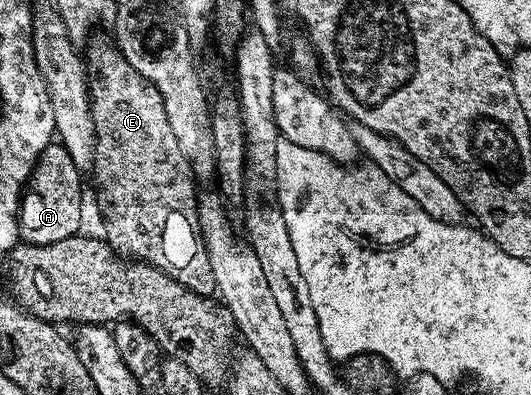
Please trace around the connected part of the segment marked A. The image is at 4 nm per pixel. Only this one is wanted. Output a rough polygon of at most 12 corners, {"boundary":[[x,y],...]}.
{"boundary":[[48,144],[24,189],[19,236],[63,242],[82,231],[81,178]]}

